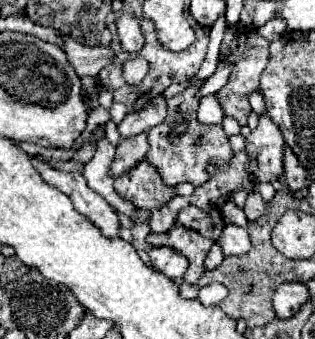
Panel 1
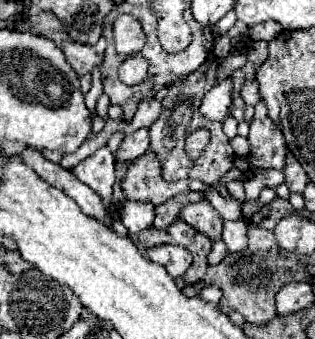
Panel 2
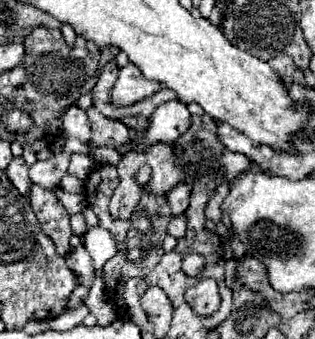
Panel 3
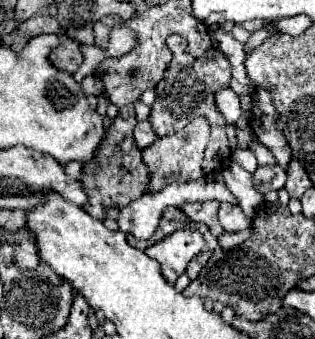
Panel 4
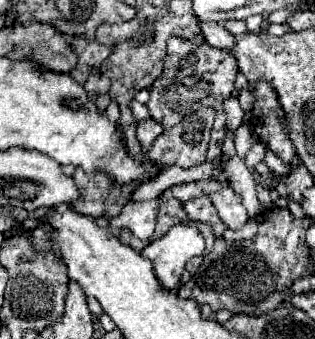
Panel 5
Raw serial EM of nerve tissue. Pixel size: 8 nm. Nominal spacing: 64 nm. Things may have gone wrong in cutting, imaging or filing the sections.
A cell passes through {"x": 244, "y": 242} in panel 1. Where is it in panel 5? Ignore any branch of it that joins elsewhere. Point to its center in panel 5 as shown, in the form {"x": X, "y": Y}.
{"x": 232, "y": 212}

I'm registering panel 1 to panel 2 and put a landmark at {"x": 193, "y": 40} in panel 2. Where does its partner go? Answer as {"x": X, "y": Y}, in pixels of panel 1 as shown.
{"x": 193, "y": 40}

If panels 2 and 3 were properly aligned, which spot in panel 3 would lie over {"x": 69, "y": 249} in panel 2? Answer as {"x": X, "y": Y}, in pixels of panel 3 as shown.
{"x": 237, "y": 81}

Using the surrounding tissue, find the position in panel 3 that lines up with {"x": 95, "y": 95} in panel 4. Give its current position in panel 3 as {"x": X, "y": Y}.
{"x": 227, "y": 237}

